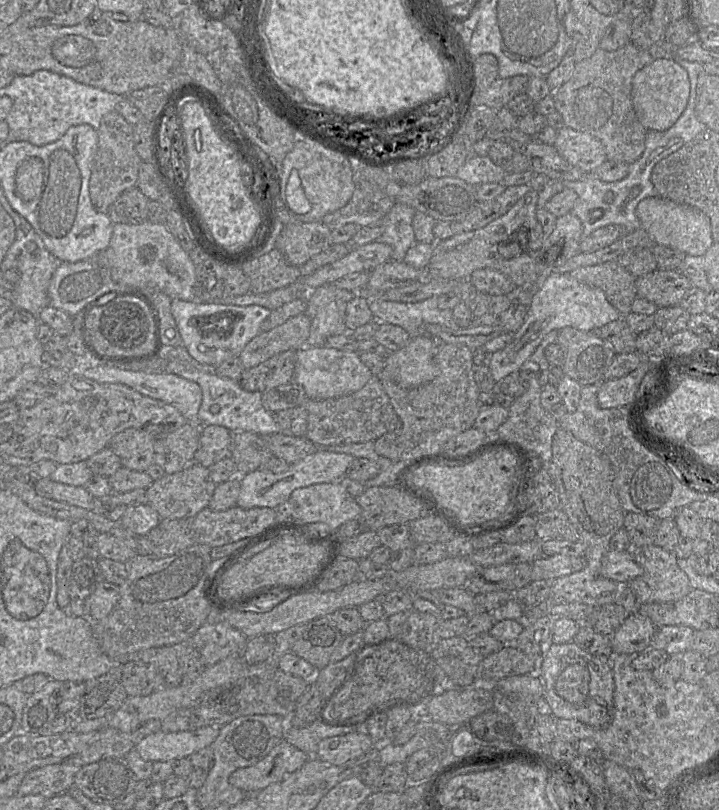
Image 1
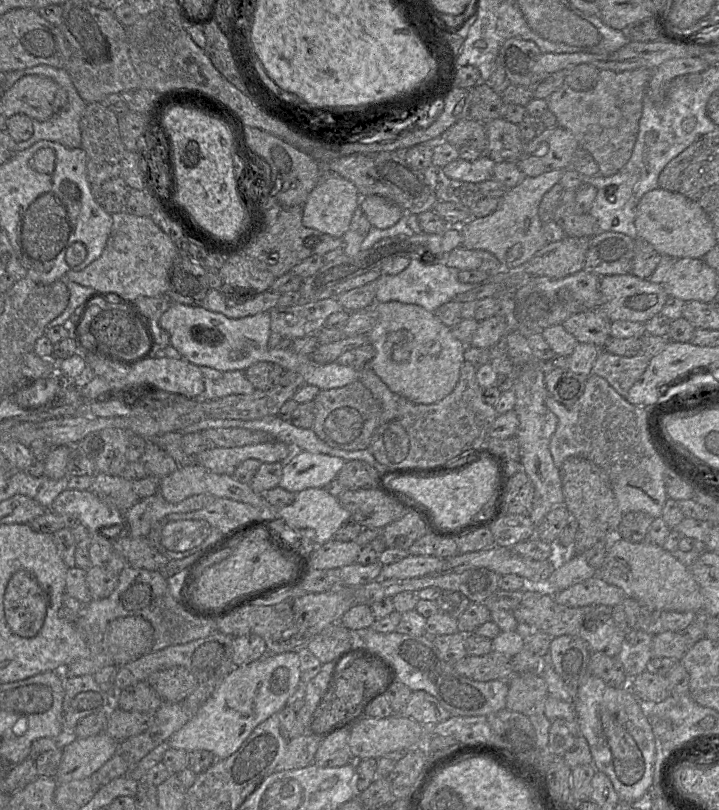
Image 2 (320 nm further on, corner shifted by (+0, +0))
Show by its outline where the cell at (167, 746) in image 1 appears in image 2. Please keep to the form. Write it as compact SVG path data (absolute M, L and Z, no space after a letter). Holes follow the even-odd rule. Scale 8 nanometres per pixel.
M297 651L267 653L248 664L234 666L192 718L169 738L169 748L188 753L207 750L216 759L229 757L260 723L279 713L287 705L300 682L300 659Z

